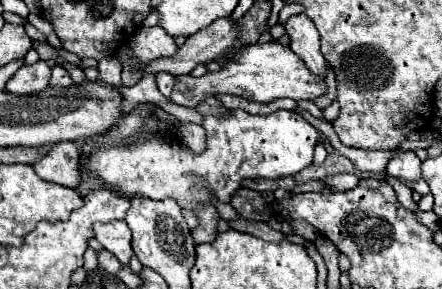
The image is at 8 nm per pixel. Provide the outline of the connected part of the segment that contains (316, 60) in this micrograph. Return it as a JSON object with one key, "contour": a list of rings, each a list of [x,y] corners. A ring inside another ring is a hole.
{"contour":[[[291,16],[285,24],[285,30],[291,38],[291,50],[305,62],[311,74],[327,78],[327,60],[319,50],[319,32],[315,24],[305,16]]]}

